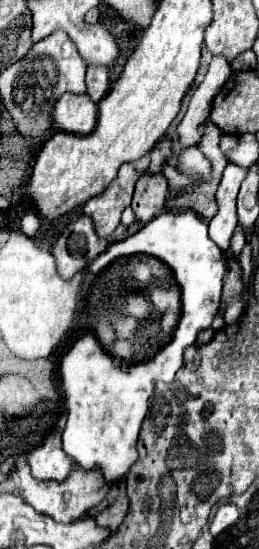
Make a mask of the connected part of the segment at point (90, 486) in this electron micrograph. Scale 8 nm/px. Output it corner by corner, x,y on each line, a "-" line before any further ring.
21,465
19,473
19,493
21,497
39,513
51,517
57,523
69,523
79,517
85,517
85,513
93,507
97,507
107,493
111,491
111,483
105,483
101,469
81,469
75,467
71,475
65,481
35,481
27,469
27,465

